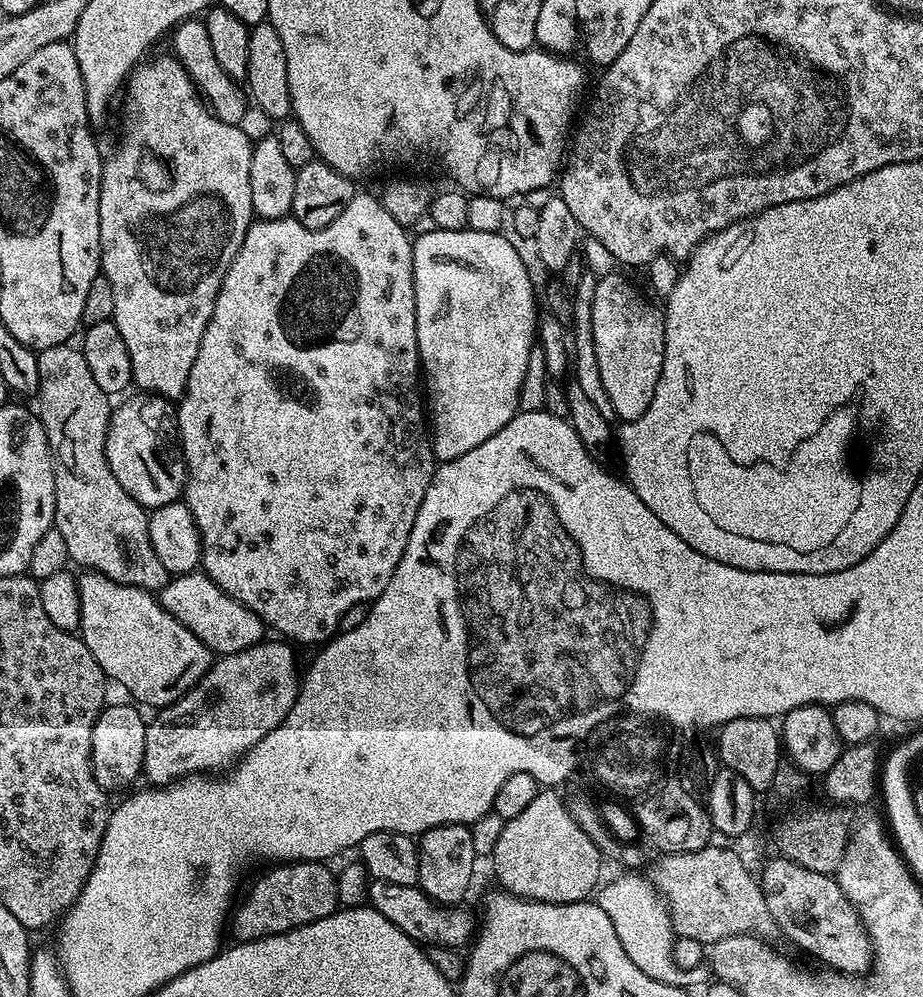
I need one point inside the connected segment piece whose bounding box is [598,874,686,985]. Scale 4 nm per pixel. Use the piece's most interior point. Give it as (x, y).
(642, 921)

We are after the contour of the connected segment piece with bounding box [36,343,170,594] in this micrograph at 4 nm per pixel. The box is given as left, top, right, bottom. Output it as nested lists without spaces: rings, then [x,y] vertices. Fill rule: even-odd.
[[[71,343],[59,344],[36,352],[40,378],[38,415],[46,430],[56,470],[54,526],[66,541],[68,558],[73,565],[81,564],[81,569],[100,572],[116,584],[138,586],[150,593],[159,593],[168,585],[170,574],[166,566],[162,566],[158,554],[154,554],[154,546],[150,546],[149,513],[138,502],[134,502],[134,498],[130,498],[122,486],[118,486],[118,478],[114,478],[106,462],[106,434],[113,405],[108,395],[99,388],[98,382],[94,382],[94,374],[90,374],[90,366],[86,366],[83,351],[79,347],[72,347]]]

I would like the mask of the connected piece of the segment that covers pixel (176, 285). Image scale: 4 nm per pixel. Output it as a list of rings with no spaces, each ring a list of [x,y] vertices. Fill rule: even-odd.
[[[171,54],[156,56],[153,60],[148,58],[137,64],[126,81],[126,92],[127,88],[128,101],[124,104],[124,133],[120,136],[120,145],[117,146],[116,153],[104,160],[104,169],[100,175],[98,194],[100,271],[110,282],[110,290],[114,290],[114,310],[111,320],[118,326],[118,334],[122,334],[122,342],[126,342],[126,350],[130,350],[132,384],[140,387],[137,389],[141,393],[162,396],[166,400],[176,402],[186,390],[186,382],[190,378],[190,366],[194,366],[194,358],[198,358],[198,346],[214,314],[214,302],[226,278],[226,270],[230,270],[246,238],[246,230],[254,223],[250,202],[250,158],[254,140],[243,132],[245,129],[241,125],[227,124],[212,115],[190,74],[186,74],[184,67]]]

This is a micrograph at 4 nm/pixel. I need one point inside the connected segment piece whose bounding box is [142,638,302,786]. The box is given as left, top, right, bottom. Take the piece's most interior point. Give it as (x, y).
(242, 697)

